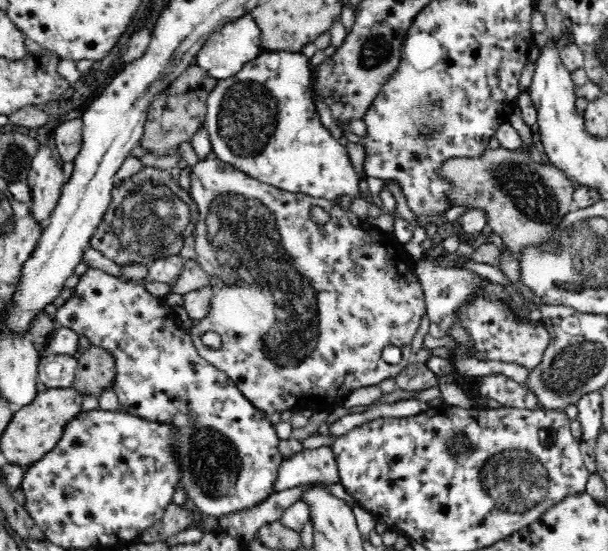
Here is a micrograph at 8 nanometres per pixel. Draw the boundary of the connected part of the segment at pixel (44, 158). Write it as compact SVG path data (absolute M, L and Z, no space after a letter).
M39 146L35 157L32 159L26 183L29 184L31 191L32 217L42 227L48 224L49 217L55 210L56 203L59 200L61 187L66 183L61 167L57 163L57 159L53 157L53 151L48 146Z

